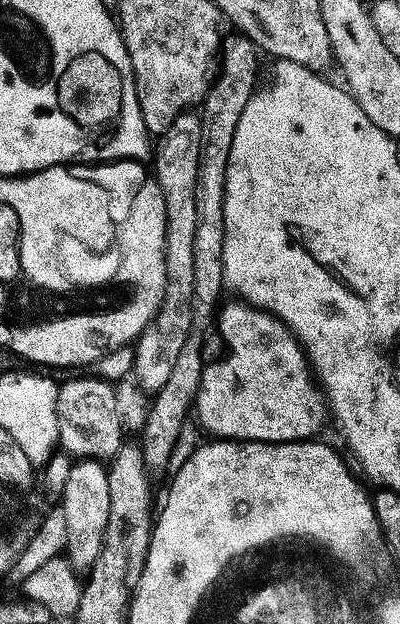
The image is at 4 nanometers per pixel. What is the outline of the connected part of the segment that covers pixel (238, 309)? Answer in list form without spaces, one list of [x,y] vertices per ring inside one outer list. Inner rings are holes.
[[[248,303],[236,304],[227,307],[225,305],[219,313],[219,329],[221,325],[221,337],[229,344],[230,357],[225,357],[222,361],[215,362],[214,365],[212,362],[205,366],[205,373],[202,376],[202,383],[198,389],[195,404],[195,417],[197,415],[198,418],[196,417],[196,420],[199,422],[200,428],[205,433],[206,431],[209,432],[210,438],[223,441],[262,441],[268,445],[293,445],[296,441],[314,440],[318,436],[317,432],[325,425],[325,417],[327,421],[327,402],[322,390],[319,388],[318,382],[315,380],[314,374],[311,372],[311,362],[301,342],[297,340],[297,337],[290,331],[289,327],[273,316],[273,314],[264,313],[262,309],[254,309]]]

